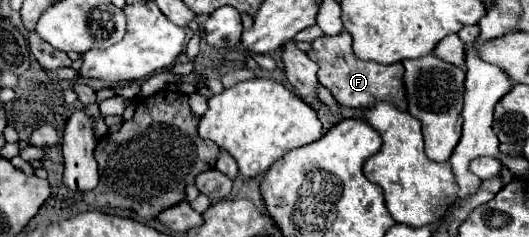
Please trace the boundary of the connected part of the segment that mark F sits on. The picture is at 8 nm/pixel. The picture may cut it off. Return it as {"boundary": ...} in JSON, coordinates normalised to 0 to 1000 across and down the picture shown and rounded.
{"boundary":[[[645,135],[637,152],[611,152],[592,177],[592,211],[584,219],[584,245],[603,270],[599,338],[626,380],[629,414],[645,447],[664,447],[664,456],[698,456],[713,430],[739,430],[754,464],[769,464],[769,422],[766,422],[766,363],[762,363],[762,270],[713,270],[713,262],[686,262],[679,253],[667,211],[664,211],[664,152],[656,135]]]}

